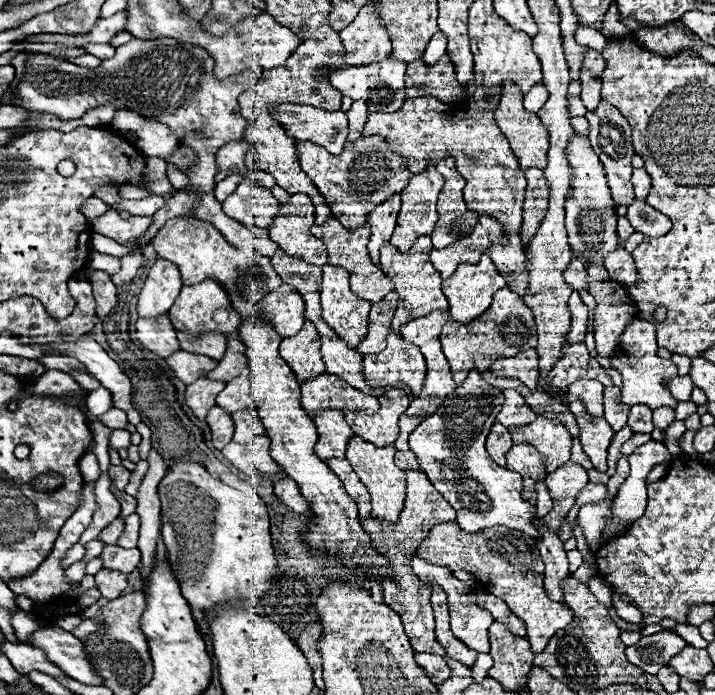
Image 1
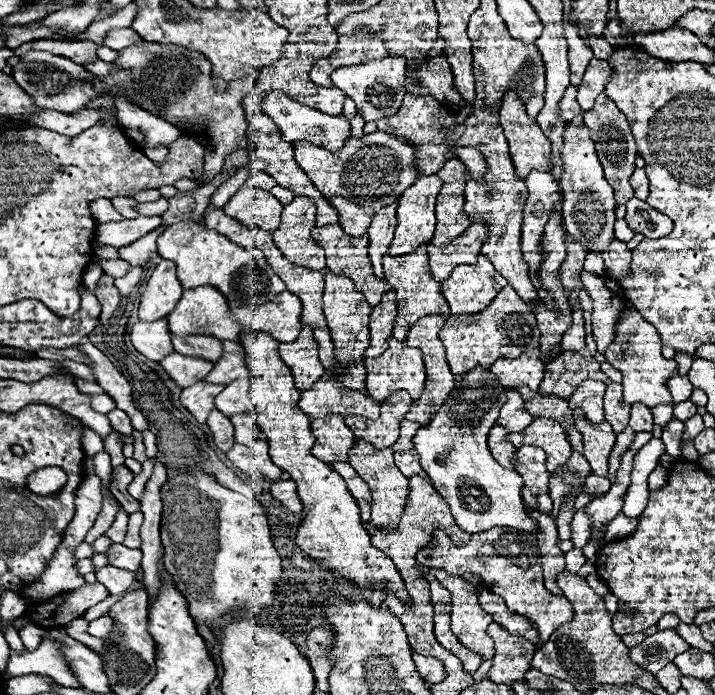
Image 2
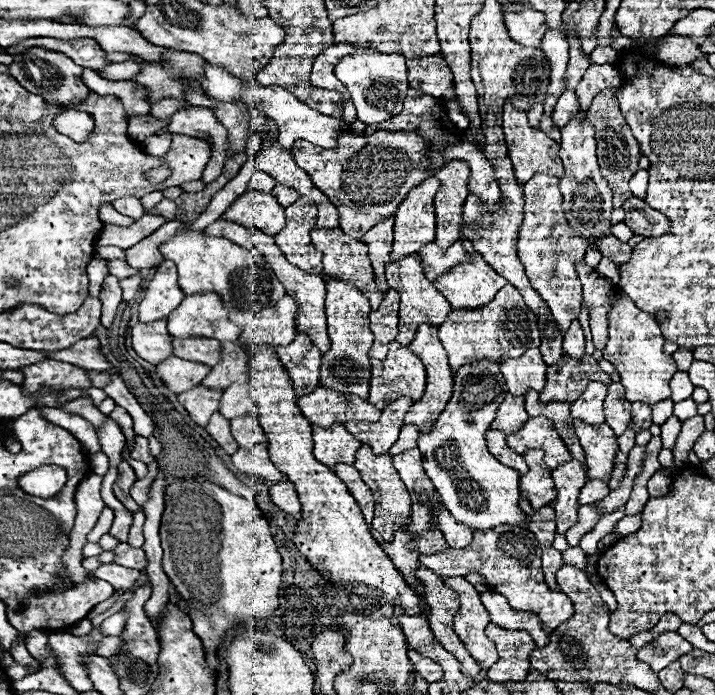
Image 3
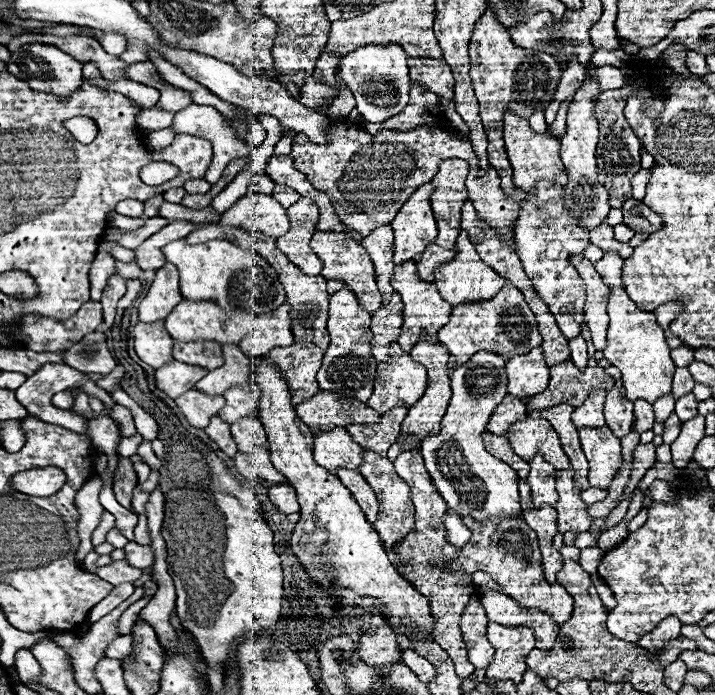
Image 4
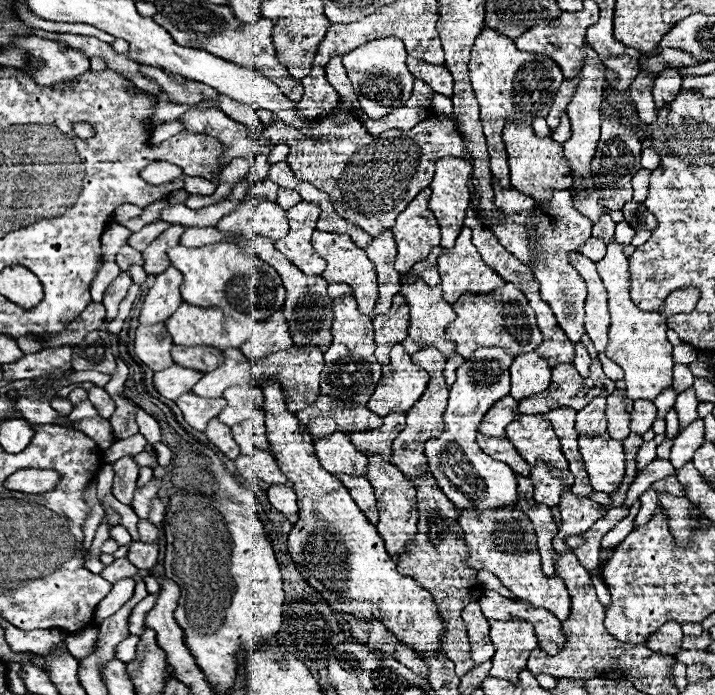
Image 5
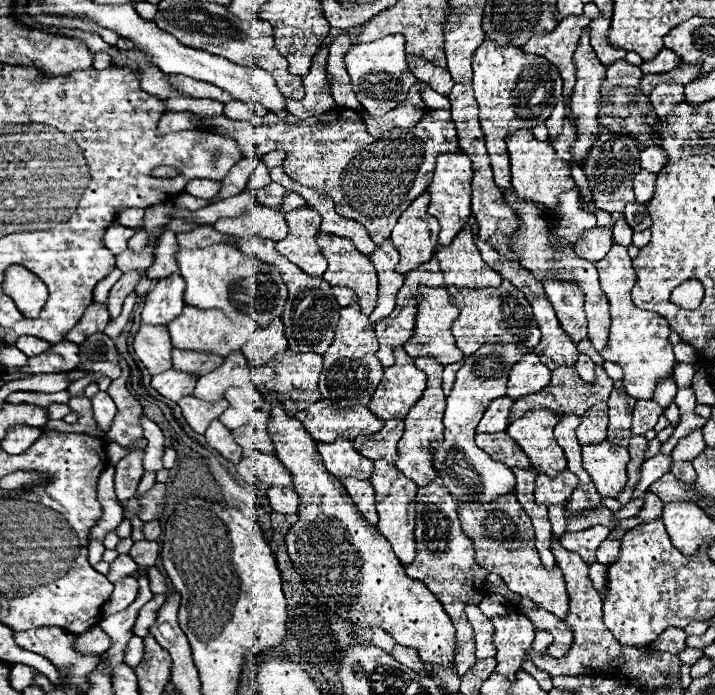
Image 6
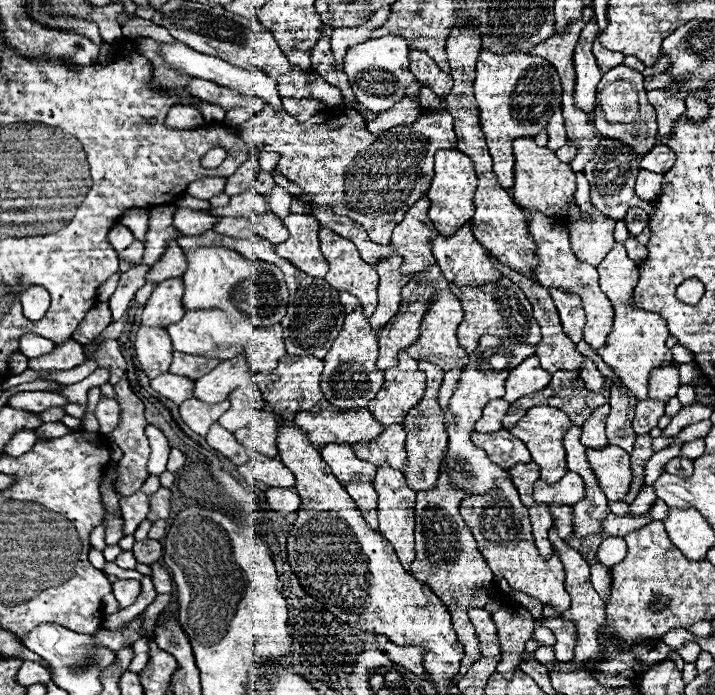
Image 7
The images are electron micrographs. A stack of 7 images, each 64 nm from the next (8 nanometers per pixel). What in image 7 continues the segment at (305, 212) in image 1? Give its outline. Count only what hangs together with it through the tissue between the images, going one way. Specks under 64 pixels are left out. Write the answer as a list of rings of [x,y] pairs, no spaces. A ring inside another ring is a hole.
[[[290,214],[282,222],[288,228],[290,238],[278,244],[276,252],[308,276],[324,278],[328,262],[320,252],[318,220],[312,214]]]

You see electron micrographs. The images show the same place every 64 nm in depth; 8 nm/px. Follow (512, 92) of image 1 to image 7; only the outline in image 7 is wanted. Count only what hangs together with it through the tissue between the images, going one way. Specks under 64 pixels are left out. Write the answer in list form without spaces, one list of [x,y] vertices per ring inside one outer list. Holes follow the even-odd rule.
[[[532,138],[514,140],[516,176],[514,176],[514,200],[528,212],[542,212],[548,218],[564,220],[568,216],[568,204],[576,190],[576,174],[566,162],[560,162],[550,148],[540,148]]]

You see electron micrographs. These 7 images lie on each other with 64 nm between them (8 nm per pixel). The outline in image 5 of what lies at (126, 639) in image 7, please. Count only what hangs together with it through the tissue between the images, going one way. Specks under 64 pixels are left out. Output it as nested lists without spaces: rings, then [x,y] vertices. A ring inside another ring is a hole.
[[[88,626],[88,630],[80,630],[80,632],[68,636],[66,638],[66,648],[76,660],[82,660],[82,658],[86,658],[94,652],[96,640],[98,640],[98,628]]]

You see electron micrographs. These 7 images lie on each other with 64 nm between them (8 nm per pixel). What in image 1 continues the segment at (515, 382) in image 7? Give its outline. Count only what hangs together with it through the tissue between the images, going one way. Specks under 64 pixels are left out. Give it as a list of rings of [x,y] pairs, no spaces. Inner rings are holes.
[[[526,350],[516,354],[514,358],[498,358],[490,366],[490,372],[494,372],[498,378],[516,378],[524,382],[530,390],[536,390],[540,380],[538,354],[536,350]]]

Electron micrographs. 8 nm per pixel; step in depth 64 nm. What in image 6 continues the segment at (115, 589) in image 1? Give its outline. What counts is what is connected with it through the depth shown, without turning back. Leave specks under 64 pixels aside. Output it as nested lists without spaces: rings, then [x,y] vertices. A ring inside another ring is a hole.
[[[120,554],[120,556],[112,562],[108,578],[110,578],[112,582],[116,582],[116,580],[126,578],[128,574],[132,574],[132,572],[136,572],[136,570],[138,570],[138,564],[130,558],[130,554]],[[122,574],[124,574],[124,576],[122,576]]]

